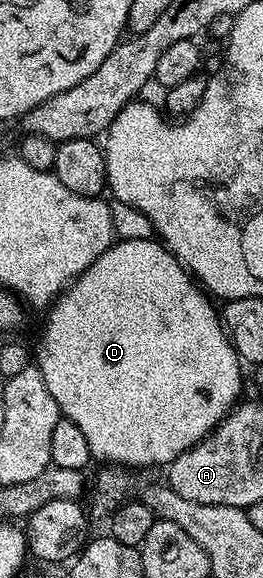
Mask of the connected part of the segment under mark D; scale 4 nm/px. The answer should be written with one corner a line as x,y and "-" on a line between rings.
150,238
145,240
120,240
114,242
113,246
108,247
101,256
95,260
95,262
88,267
85,272
56,299
53,300
51,306
48,308
47,314
49,316
45,319
45,328
41,331
41,340
37,343
37,351
35,347
35,366
43,373
43,381
47,385
47,390
50,391
51,397
55,397
55,405
59,405
62,416
64,418
75,421
75,425
79,425
79,430
83,433
83,438
87,440
87,445
91,449
93,454
93,459
101,465
118,465
123,469
134,469
133,467
161,467
164,468
166,465
172,463
175,457
179,457
187,449
191,449
200,441
204,439
206,435
210,435
215,428
221,423
222,419
233,410
235,404
242,398
241,395
241,367
243,368
242,360
239,358
237,350
233,348
233,344
229,342
229,334
225,331
225,325
222,319
222,316
219,314
218,308
217,311
213,308
214,300
210,298
208,294
198,284
195,282
194,276
190,275
186,271
184,265
182,265
173,254
169,252
169,248
165,246
164,243
158,241
156,238

